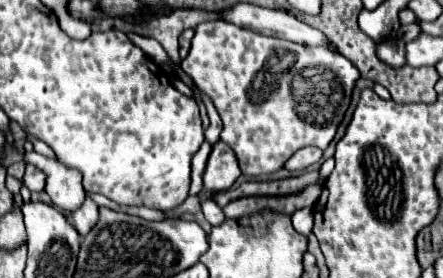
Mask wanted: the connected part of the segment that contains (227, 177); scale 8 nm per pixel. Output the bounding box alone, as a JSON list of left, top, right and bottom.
[204,140,240,192]

